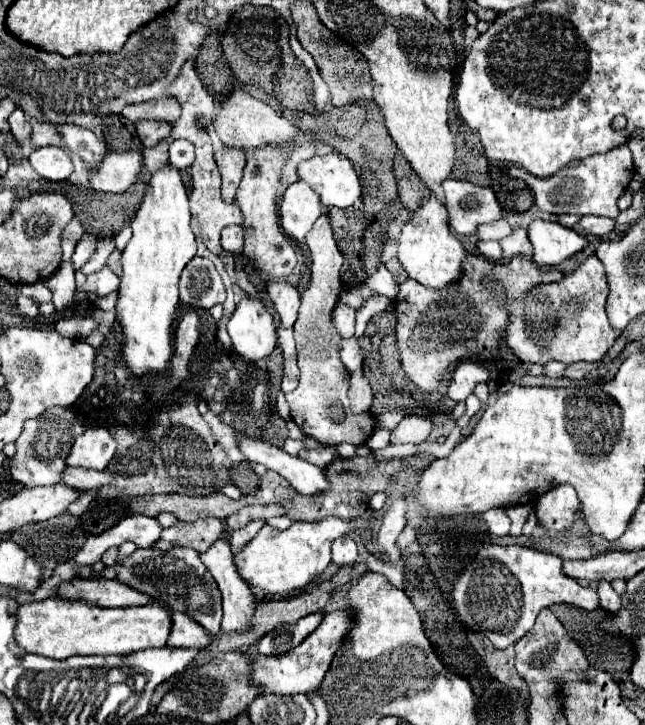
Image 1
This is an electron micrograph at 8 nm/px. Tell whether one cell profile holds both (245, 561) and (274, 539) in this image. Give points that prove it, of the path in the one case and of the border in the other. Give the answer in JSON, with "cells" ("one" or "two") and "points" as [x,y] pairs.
{"cells":"one","points":[[260,550]]}

